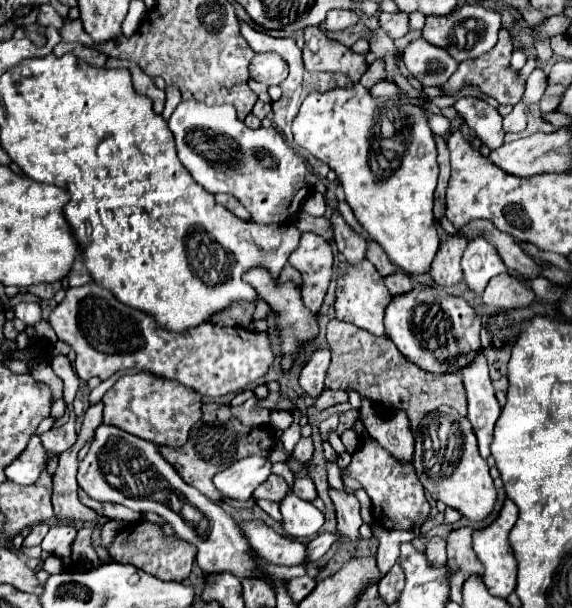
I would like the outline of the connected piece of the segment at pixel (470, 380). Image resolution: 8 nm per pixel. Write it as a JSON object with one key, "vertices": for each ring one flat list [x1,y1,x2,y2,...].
{"vertices":[[484,354,478,356,468,368,462,370,464,388,468,394,468,420,478,436,480,456,490,456,490,444,494,438,494,426,500,416,500,404,494,396,494,386,488,376,488,364]]}

